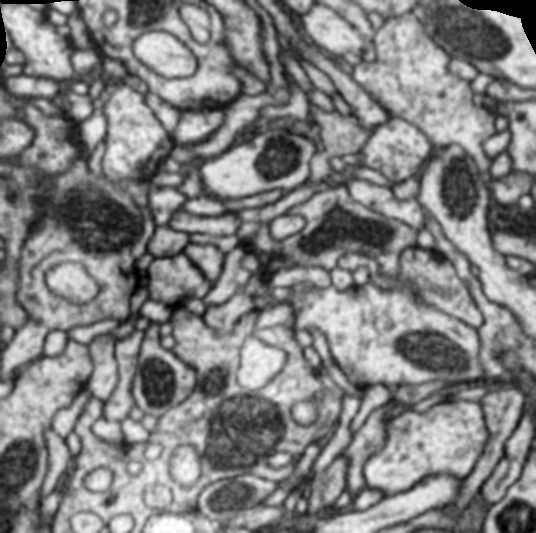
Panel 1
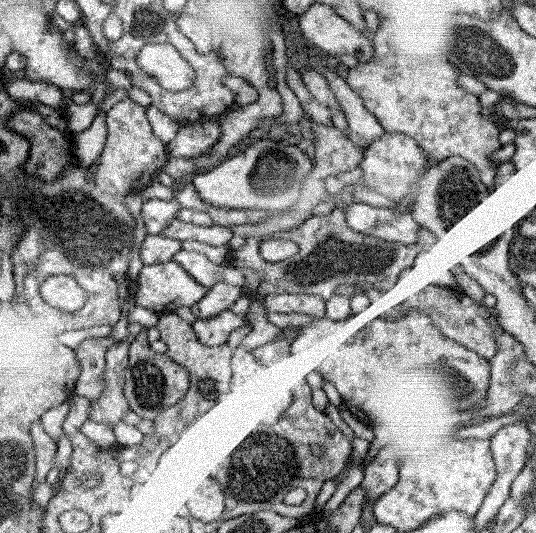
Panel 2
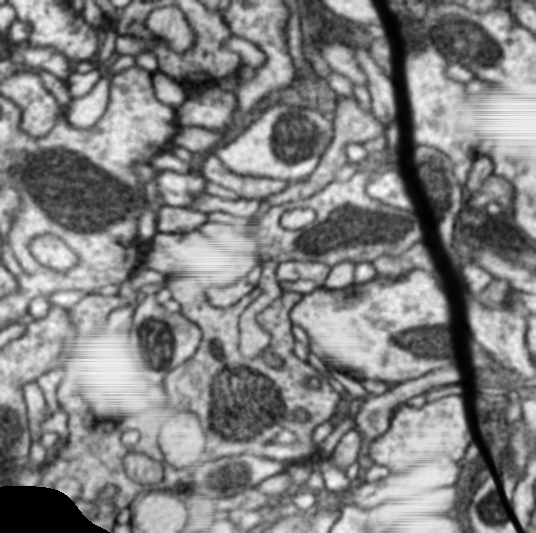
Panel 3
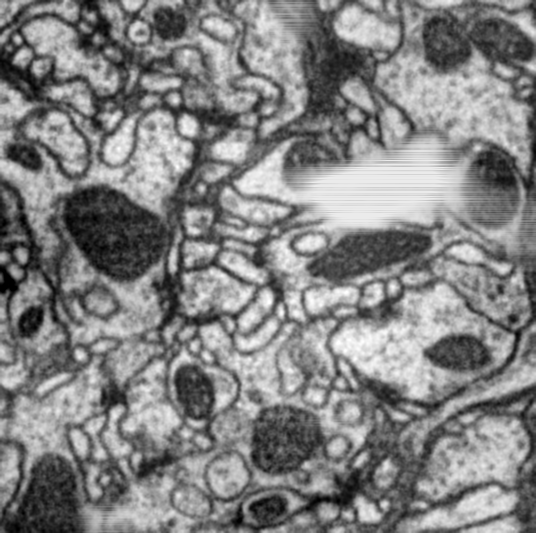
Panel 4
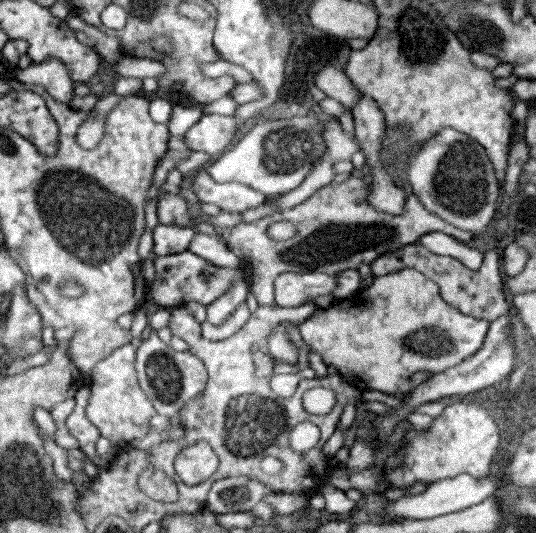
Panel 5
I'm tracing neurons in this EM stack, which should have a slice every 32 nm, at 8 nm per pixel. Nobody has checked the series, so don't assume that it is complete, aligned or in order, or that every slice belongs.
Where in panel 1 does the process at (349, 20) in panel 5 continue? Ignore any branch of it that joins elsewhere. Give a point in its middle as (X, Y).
(327, 28)

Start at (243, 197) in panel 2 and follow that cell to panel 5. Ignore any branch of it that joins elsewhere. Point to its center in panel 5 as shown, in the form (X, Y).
(274, 157)

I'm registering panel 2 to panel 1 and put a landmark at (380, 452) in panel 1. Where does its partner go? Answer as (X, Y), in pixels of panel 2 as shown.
(390, 490)

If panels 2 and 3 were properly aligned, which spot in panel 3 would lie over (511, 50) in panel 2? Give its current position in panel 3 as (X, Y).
(500, 39)

